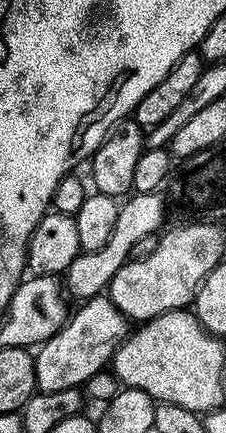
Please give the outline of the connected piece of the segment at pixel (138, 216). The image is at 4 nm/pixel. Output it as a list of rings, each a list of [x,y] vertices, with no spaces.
[[[160,192],[133,193],[121,205],[119,219],[115,219],[115,231],[111,231],[111,239],[107,239],[107,243],[99,247],[99,251],[81,252],[75,263],[71,263],[71,267],[63,274],[63,285],[70,298],[88,299],[108,290],[109,281],[115,275],[115,271],[119,271],[119,267],[123,267],[133,257],[135,243],[139,243],[139,239],[154,236],[166,224],[165,201],[161,196]]]

